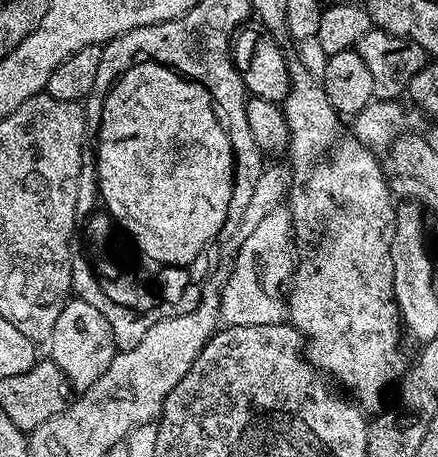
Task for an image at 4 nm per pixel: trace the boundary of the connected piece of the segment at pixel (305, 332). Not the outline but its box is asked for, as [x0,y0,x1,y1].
[282,61,406,413]

